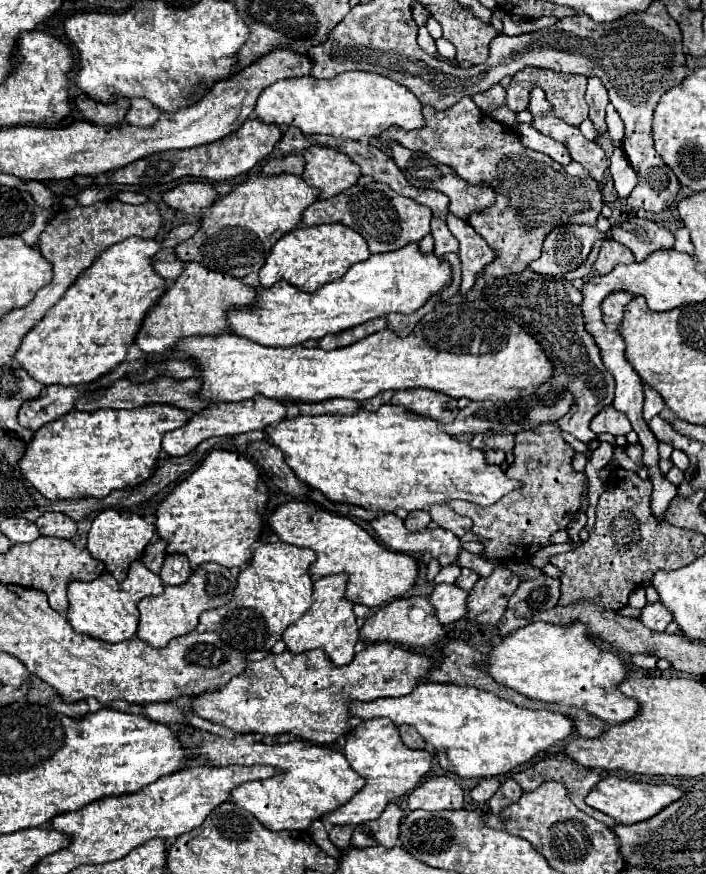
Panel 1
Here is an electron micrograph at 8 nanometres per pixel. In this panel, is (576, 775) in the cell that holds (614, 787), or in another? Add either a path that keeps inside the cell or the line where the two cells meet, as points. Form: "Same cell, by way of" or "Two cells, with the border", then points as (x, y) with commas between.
Two cells, with the border (602, 776), (600, 782), (590, 790), (585, 801), (588, 806), (611, 816), (617, 823)

